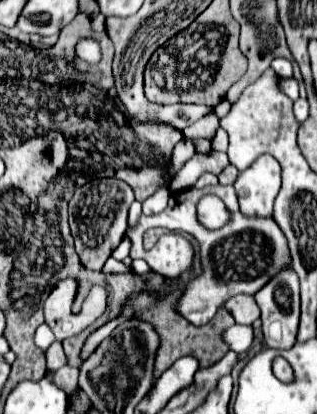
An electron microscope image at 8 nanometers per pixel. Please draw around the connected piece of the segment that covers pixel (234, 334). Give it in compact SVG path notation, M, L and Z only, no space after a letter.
M233 325L225 331L223 337L235 353L245 353L253 343L253 327L251 325Z

